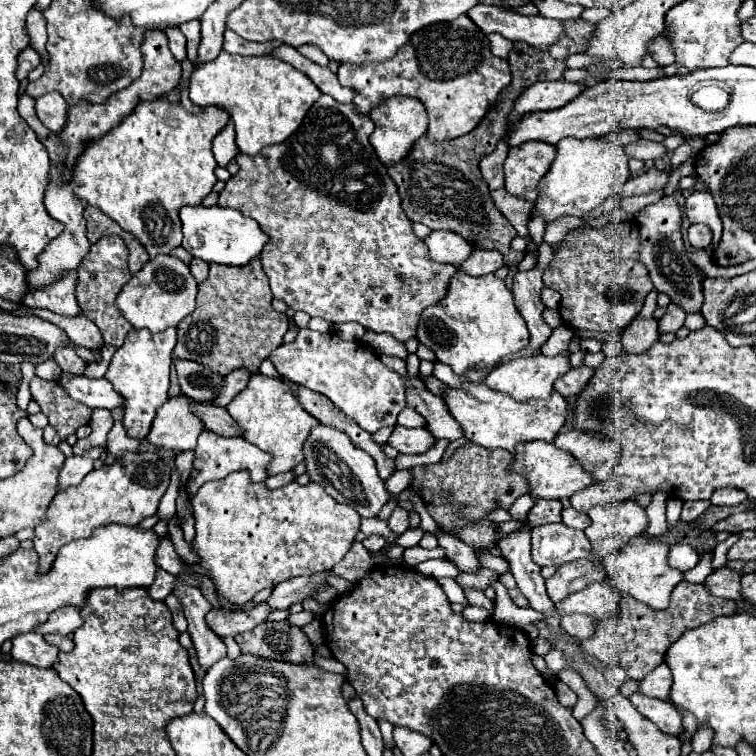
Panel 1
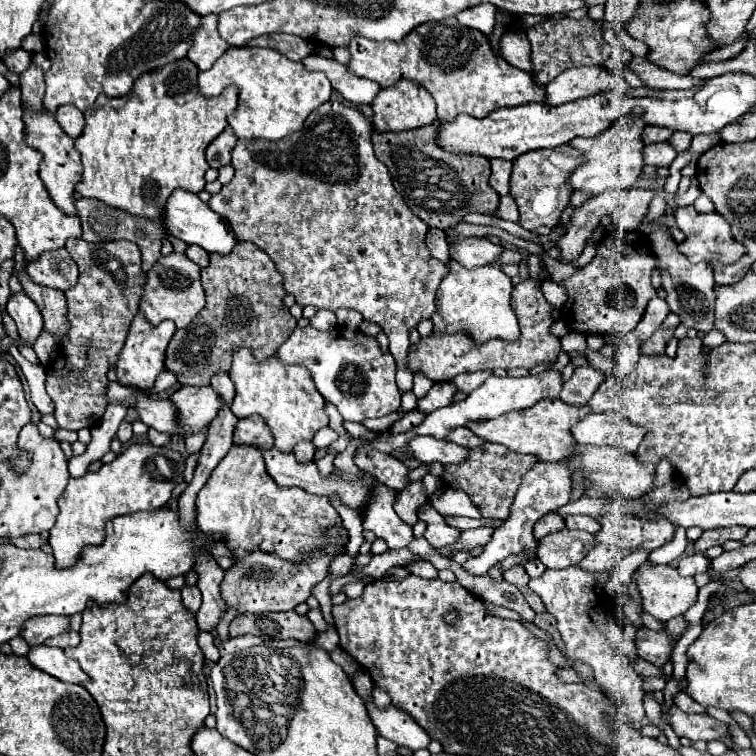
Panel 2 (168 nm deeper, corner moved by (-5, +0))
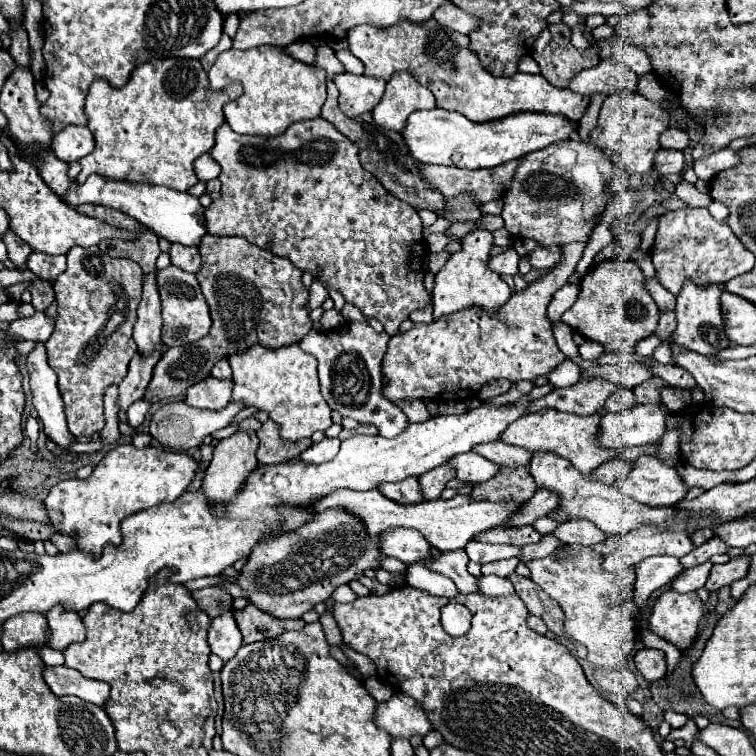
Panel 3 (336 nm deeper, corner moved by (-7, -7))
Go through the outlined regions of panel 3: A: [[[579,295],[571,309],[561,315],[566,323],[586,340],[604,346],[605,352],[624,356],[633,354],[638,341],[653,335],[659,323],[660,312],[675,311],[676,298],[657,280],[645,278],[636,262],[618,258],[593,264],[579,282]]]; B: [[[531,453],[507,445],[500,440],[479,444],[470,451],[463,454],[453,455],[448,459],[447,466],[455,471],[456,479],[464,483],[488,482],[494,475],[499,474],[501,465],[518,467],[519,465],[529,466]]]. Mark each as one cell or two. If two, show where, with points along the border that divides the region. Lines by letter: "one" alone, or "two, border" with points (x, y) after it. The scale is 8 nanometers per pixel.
A: two, border (648, 279), (644, 285), (660, 311)
B: two, border (471, 449), (473, 452), (492, 460), (499, 466)

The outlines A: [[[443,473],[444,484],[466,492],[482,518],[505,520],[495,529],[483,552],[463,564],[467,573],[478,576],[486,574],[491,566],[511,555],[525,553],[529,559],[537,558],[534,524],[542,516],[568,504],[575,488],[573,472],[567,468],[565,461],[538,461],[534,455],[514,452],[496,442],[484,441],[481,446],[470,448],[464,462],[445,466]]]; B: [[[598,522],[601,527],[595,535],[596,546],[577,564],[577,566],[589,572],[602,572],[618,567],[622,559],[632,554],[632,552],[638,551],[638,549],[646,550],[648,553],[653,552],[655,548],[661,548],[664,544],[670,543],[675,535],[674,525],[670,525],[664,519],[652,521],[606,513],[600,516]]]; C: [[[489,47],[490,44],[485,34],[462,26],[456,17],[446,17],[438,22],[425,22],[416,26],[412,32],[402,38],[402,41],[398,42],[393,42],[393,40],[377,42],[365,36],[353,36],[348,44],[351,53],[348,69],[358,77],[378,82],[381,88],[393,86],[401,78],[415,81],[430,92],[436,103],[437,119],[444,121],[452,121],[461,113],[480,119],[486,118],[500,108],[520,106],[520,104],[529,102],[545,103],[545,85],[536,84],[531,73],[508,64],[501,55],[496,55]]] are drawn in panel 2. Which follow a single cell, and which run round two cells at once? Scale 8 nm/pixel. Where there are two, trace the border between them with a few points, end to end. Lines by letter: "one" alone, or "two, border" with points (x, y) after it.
A: two, border (537, 460), (521, 478), (505, 521)
B: one
C: one

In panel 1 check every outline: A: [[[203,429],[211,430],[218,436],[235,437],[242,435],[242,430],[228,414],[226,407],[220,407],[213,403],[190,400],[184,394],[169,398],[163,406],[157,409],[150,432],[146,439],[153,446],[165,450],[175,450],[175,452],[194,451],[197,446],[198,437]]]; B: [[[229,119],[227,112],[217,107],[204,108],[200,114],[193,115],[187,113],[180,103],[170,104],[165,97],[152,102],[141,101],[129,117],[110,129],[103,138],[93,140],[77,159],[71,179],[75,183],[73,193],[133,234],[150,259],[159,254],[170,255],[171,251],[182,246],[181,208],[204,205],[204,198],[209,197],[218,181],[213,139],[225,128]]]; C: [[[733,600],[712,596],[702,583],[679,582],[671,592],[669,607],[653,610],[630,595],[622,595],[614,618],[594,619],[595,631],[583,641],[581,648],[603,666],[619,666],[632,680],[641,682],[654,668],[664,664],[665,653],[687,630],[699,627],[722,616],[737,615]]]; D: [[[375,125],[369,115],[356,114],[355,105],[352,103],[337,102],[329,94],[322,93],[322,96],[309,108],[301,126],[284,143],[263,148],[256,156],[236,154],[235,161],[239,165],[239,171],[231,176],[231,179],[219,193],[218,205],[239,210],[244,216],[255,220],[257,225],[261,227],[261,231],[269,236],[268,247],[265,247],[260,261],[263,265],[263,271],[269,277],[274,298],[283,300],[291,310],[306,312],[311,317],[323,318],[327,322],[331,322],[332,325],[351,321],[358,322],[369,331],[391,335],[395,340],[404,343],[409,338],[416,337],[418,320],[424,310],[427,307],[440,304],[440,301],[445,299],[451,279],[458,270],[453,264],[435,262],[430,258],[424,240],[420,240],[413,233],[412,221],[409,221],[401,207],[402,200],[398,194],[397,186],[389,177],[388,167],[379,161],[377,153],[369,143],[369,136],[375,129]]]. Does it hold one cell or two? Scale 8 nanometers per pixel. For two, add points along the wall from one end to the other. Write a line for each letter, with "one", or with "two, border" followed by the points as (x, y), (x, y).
A: two, border (190, 400), (188, 406), (204, 428)
B: one
C: one
D: one

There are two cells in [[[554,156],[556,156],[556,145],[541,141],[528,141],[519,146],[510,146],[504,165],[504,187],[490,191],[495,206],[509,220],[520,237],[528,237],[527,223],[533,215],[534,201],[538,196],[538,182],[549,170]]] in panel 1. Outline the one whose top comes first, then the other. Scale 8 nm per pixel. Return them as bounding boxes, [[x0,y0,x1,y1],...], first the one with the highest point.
[[504,141,556,203],[490,188,534,237]]

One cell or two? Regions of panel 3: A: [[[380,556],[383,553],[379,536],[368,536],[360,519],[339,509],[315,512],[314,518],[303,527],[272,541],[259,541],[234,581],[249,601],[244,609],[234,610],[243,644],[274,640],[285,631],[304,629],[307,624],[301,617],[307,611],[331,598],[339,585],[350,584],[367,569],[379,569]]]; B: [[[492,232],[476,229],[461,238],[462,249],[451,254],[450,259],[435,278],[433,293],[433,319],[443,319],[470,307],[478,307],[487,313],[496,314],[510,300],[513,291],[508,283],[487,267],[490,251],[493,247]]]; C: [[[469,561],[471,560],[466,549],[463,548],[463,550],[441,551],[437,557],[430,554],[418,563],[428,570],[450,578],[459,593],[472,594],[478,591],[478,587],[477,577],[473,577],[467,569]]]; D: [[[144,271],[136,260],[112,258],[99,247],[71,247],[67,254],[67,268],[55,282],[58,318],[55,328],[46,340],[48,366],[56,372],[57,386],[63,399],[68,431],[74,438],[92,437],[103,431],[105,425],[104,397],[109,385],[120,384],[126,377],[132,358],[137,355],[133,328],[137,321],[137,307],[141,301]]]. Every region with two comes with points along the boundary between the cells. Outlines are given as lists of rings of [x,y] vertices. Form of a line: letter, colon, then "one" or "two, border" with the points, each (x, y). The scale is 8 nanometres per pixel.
A: two, border (249, 604), (253, 604), (260, 610), (280, 618), (300, 618)
B: one
C: one
D: one

